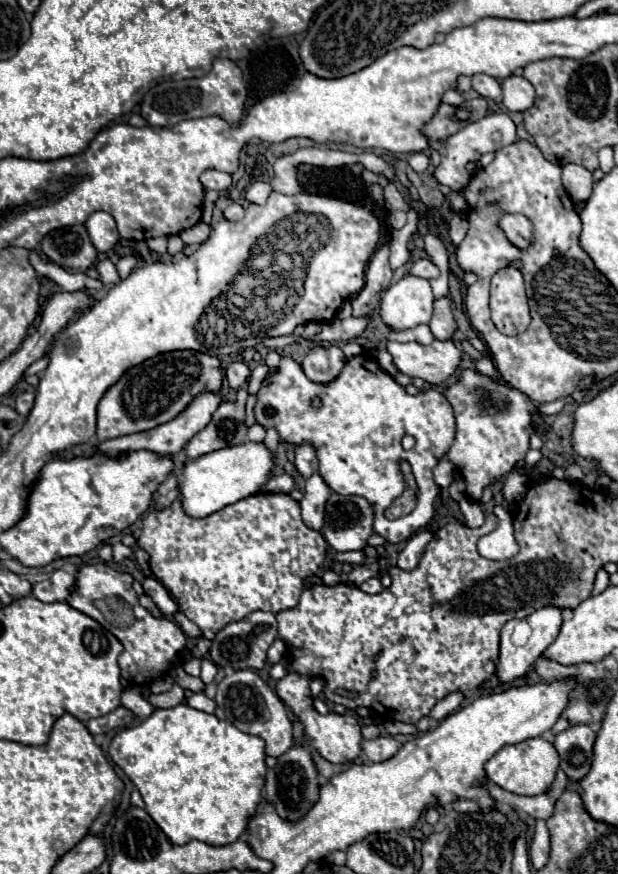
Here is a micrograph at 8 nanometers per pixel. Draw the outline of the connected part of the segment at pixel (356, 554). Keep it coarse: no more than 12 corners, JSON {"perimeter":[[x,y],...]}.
{"perimeter":[[364,550],[337,553],[335,562],[363,564]]}

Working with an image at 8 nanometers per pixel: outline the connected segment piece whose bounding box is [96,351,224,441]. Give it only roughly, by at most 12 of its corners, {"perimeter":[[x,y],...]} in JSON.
{"perimeter":[[162,353],[98,403],[98,441],[174,419],[220,391],[218,357]]}

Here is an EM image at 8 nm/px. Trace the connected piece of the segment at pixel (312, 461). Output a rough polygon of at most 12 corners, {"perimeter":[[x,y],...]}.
{"perimeter":[[312,443],[296,447],[294,465],[306,479],[318,471]]}

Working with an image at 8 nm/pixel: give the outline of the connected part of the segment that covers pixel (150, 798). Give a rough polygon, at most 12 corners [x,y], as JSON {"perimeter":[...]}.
{"perimeter":[[180,703],[110,757],[172,843],[246,833],[260,737]]}

